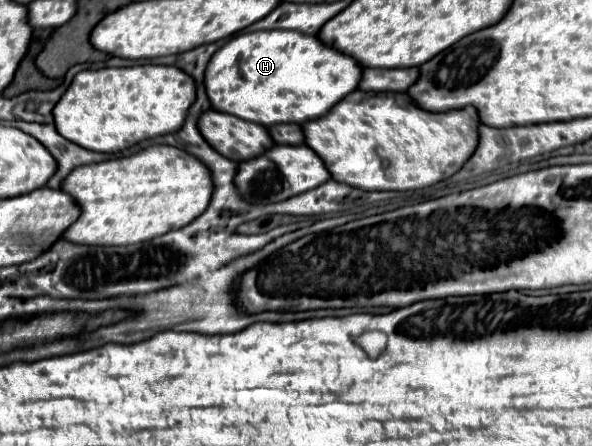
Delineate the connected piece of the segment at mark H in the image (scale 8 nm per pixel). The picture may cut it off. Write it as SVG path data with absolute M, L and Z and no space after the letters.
M255 31L241 33L227 41L207 63L205 69L205 91L211 101L211 107L235 115L245 121L259 125L277 125L277 123L307 123L311 119L323 117L337 101L351 93L355 83L359 83L361 67L353 57L347 57L327 45L317 37L299 35L297 31Z

